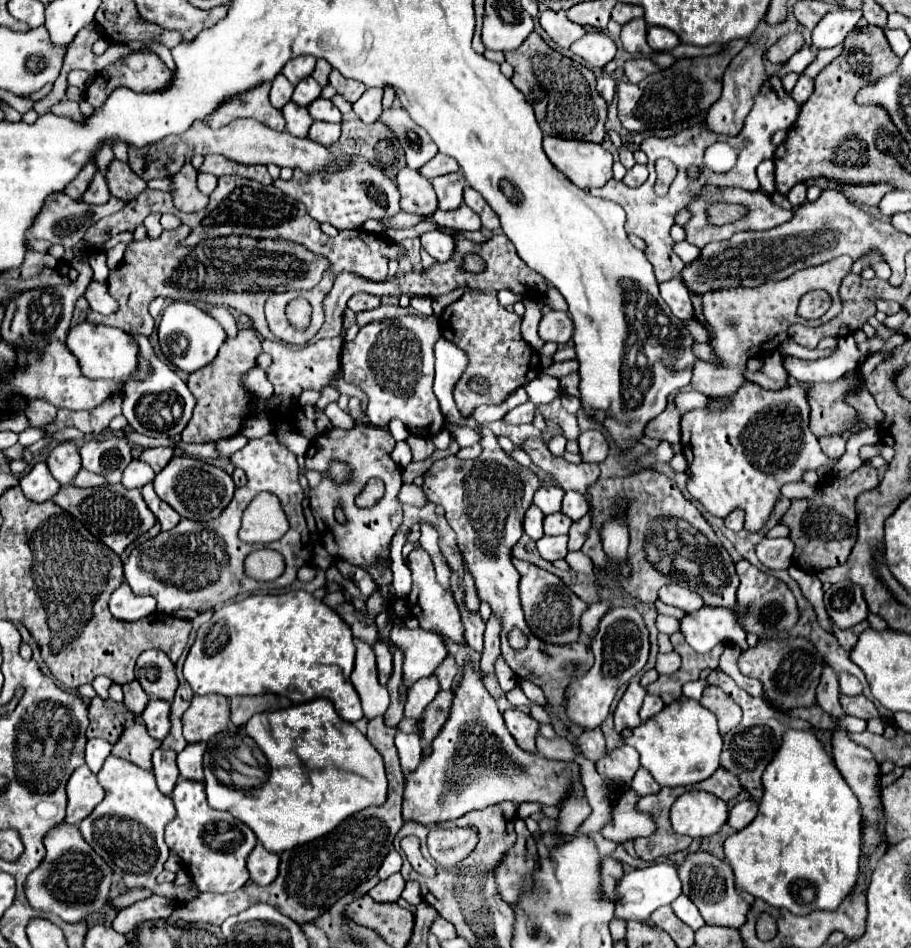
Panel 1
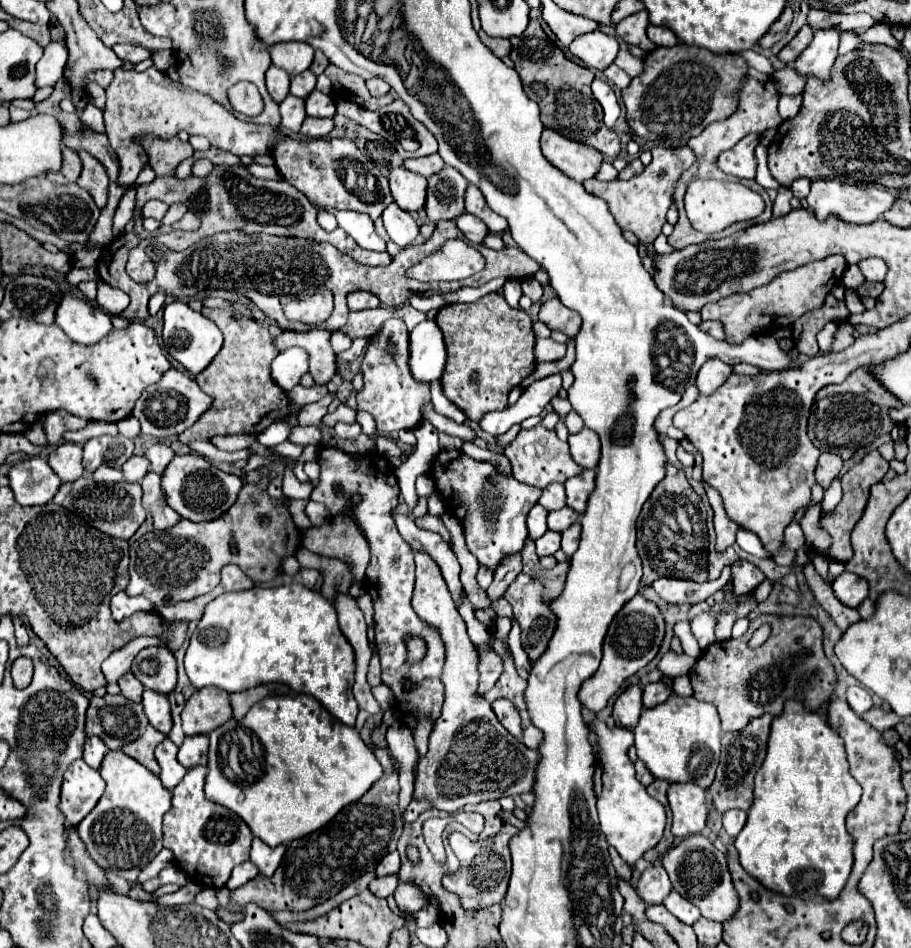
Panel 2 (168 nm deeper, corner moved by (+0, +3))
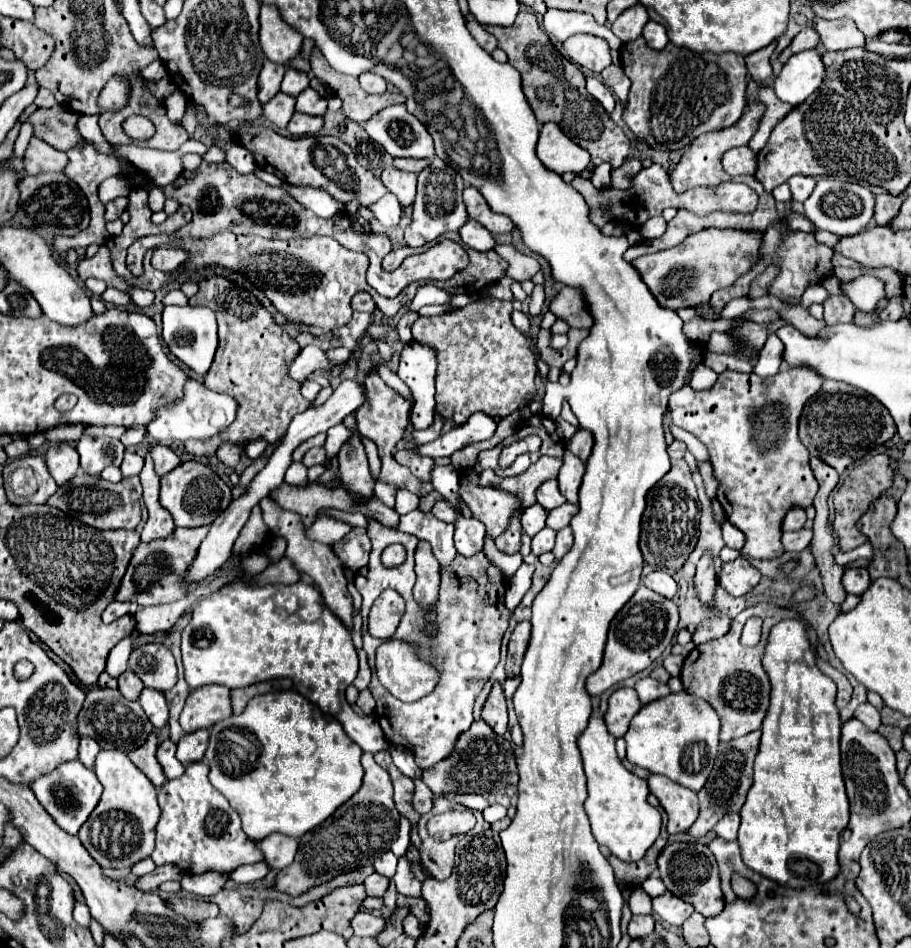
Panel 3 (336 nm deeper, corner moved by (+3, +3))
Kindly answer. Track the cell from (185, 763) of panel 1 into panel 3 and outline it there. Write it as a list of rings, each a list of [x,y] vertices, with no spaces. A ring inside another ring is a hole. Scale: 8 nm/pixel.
[[[199,730],[199,732],[193,732],[193,734],[181,736],[181,740],[177,742],[179,762],[181,764],[191,764],[191,762],[203,760],[205,750],[207,750],[207,738],[209,738],[207,730]]]

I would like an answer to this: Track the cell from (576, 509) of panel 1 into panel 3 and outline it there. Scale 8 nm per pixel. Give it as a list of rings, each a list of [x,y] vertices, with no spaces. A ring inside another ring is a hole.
[[[565,452],[563,468],[559,470],[557,480],[559,480],[561,494],[567,498],[567,502],[577,504],[577,492],[579,492],[583,476],[585,476],[585,464],[579,458],[575,458],[571,452]]]

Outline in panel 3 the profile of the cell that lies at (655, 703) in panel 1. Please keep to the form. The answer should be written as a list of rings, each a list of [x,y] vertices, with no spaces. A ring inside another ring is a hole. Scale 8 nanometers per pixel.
[[[643,678],[643,680],[639,680],[639,682],[635,684],[635,690],[637,690],[637,694],[639,694],[641,704],[649,704],[649,702],[653,702],[653,700],[657,700],[657,698],[663,698],[663,696],[667,696],[667,694],[671,692],[667,684],[659,682],[659,680],[653,680],[653,678]]]

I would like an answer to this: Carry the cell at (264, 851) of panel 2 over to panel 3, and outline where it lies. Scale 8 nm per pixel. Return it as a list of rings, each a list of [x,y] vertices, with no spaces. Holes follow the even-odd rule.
[[[271,834],[257,842],[257,848],[263,852],[263,860],[273,870],[283,870],[283,866],[289,866],[295,856],[297,840],[283,836],[283,834]]]

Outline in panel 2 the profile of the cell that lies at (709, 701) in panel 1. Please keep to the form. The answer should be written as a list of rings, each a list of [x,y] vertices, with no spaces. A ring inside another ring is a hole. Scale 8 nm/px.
[[[762,614],[750,620],[746,634],[736,640],[730,638],[724,642],[714,642],[714,646],[708,646],[696,660],[696,664],[690,668],[688,678],[694,688],[694,698],[710,702],[718,708],[722,732],[738,732],[750,720],[760,718],[762,714],[778,716],[784,708],[784,702],[792,694],[798,694],[798,690],[804,684],[810,684],[810,690],[804,692],[808,708],[818,710],[832,698],[838,682],[834,666],[828,662],[822,650],[820,624],[808,616],[774,614]],[[764,622],[772,626],[770,638],[760,648],[748,648],[752,632]]]

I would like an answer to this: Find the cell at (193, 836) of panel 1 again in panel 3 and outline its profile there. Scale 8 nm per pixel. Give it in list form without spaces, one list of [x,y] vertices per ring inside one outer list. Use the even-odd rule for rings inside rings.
[[[193,762],[185,768],[183,776],[167,780],[159,788],[161,818],[157,824],[157,844],[151,854],[157,866],[175,864],[187,874],[229,874],[243,864],[255,864],[263,860],[263,854],[259,854],[255,842],[243,832],[239,814],[231,810],[223,794],[211,786],[207,772],[209,766],[205,762]]]

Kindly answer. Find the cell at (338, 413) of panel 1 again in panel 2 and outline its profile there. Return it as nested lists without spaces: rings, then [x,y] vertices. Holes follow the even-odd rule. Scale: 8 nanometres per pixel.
[[[338,422],[334,426],[334,432],[340,436],[340,438],[356,438],[362,430],[360,430],[360,424],[342,424]]]

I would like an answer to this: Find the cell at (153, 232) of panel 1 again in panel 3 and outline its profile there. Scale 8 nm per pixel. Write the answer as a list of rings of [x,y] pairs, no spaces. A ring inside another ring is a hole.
[[[155,186],[149,190],[149,208],[151,212],[161,212],[163,210],[163,204],[165,204],[165,196],[163,192]]]

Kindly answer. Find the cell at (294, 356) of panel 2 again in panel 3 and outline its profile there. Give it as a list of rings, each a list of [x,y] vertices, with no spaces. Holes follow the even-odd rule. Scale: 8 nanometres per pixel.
[[[305,346],[301,348],[301,352],[295,356],[293,362],[289,362],[287,366],[287,372],[291,378],[295,378],[299,384],[303,384],[313,372],[317,370],[329,370],[333,368],[327,358],[325,358],[325,352],[319,348],[319,346]]]

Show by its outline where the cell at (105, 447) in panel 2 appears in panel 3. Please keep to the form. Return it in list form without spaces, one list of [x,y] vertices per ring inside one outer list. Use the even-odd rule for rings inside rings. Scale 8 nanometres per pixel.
[[[83,436],[77,444],[77,452],[81,456],[81,468],[91,474],[99,476],[107,466],[121,466],[125,446],[117,438],[91,438]]]

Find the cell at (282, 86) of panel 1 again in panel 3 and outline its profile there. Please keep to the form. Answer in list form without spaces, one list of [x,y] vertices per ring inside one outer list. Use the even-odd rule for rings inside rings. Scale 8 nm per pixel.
[[[269,60],[263,64],[263,70],[261,70],[261,74],[259,74],[259,100],[261,100],[263,104],[265,104],[267,100],[271,100],[271,98],[279,92],[283,74],[285,74],[285,66],[273,64],[273,62],[269,62]]]

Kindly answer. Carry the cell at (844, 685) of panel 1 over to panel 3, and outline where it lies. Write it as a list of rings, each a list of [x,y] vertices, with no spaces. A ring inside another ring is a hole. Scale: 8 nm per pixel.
[[[869,702],[857,706],[855,718],[861,720],[861,722],[863,722],[867,728],[871,728],[871,730],[877,730],[879,724],[881,724],[881,720],[879,720],[879,710],[877,710],[875,706],[871,706]]]

